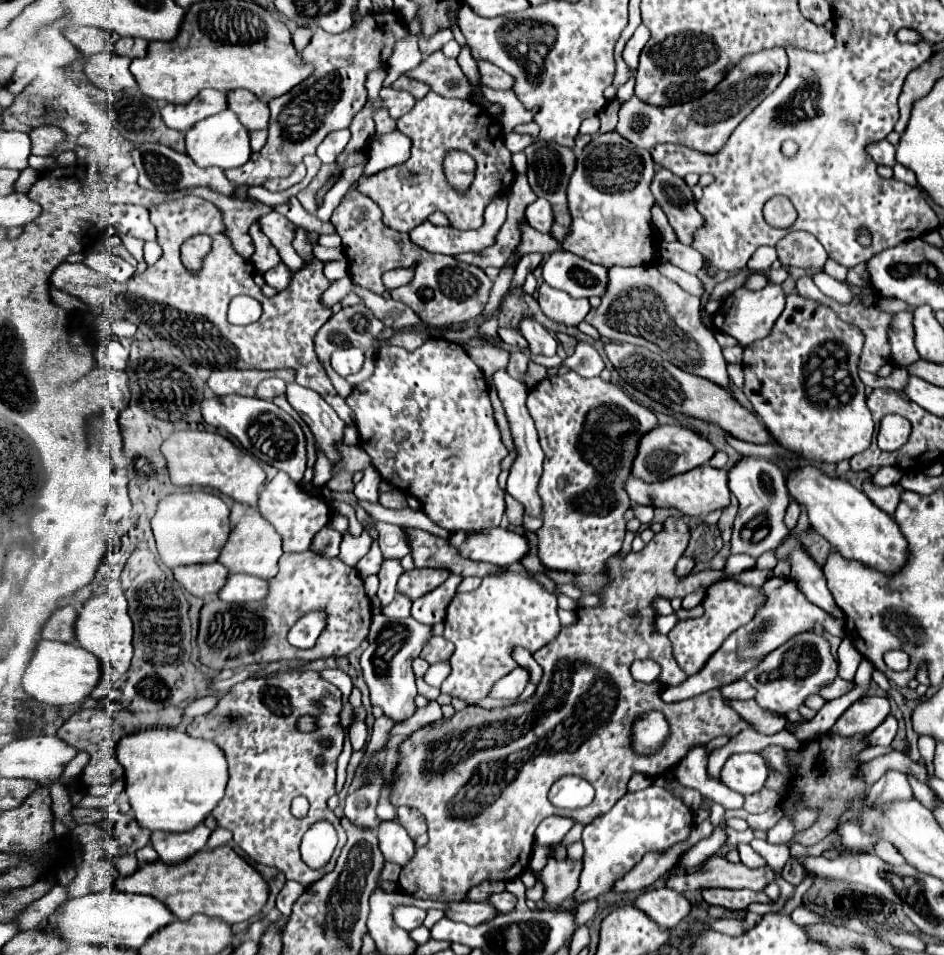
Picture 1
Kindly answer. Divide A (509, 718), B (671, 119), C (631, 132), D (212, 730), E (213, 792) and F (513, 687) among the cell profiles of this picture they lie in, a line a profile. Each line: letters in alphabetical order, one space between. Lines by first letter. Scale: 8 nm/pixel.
A
B C
D
E
F

